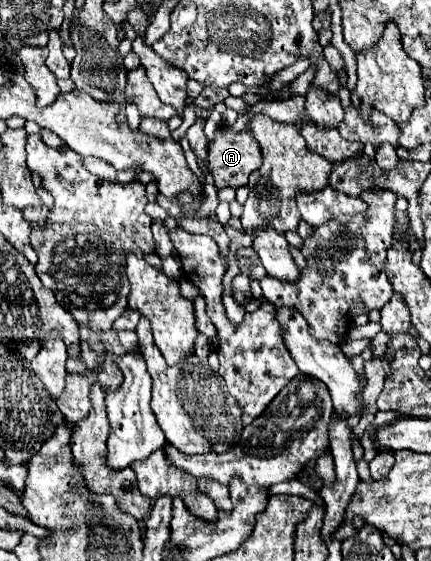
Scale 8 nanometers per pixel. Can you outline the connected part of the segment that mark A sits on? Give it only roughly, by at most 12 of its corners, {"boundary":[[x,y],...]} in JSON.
{"boundary":[[220,124],[208,150],[218,188],[240,188],[260,168],[252,132]]}

